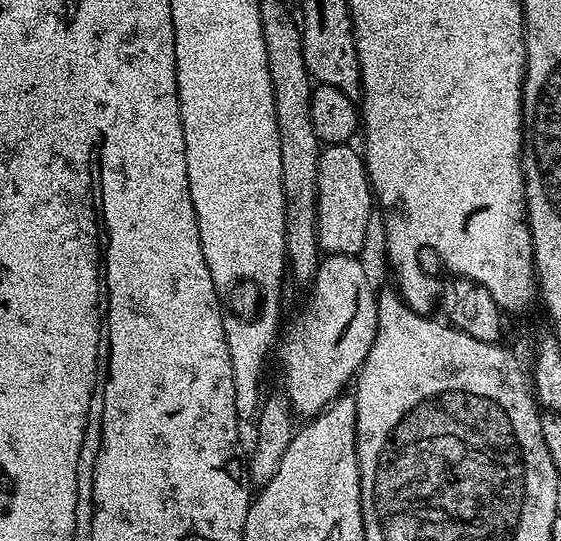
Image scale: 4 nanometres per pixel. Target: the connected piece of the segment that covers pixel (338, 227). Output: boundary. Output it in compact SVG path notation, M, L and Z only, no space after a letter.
M351 144L324 145L318 159L318 243L325 254L350 255L363 254L364 244L368 241L368 224L374 213L374 194L372 185L368 182L368 172L364 166L364 159L359 148L352 149Z

